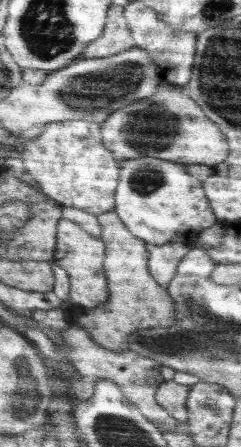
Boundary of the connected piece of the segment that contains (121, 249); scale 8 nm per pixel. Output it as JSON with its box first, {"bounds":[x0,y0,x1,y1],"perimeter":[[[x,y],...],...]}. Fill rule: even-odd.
{"bounds":[74,210,175,351],"perimeter":[[[112,210],[96,215],[101,226],[101,240],[105,243],[104,272],[106,272],[108,299],[94,309],[74,314],[75,325],[87,331],[90,337],[110,351],[129,350],[128,336],[140,329],[170,328],[175,324],[175,307],[167,288],[150,277],[147,261],[148,244],[133,236]]]}

